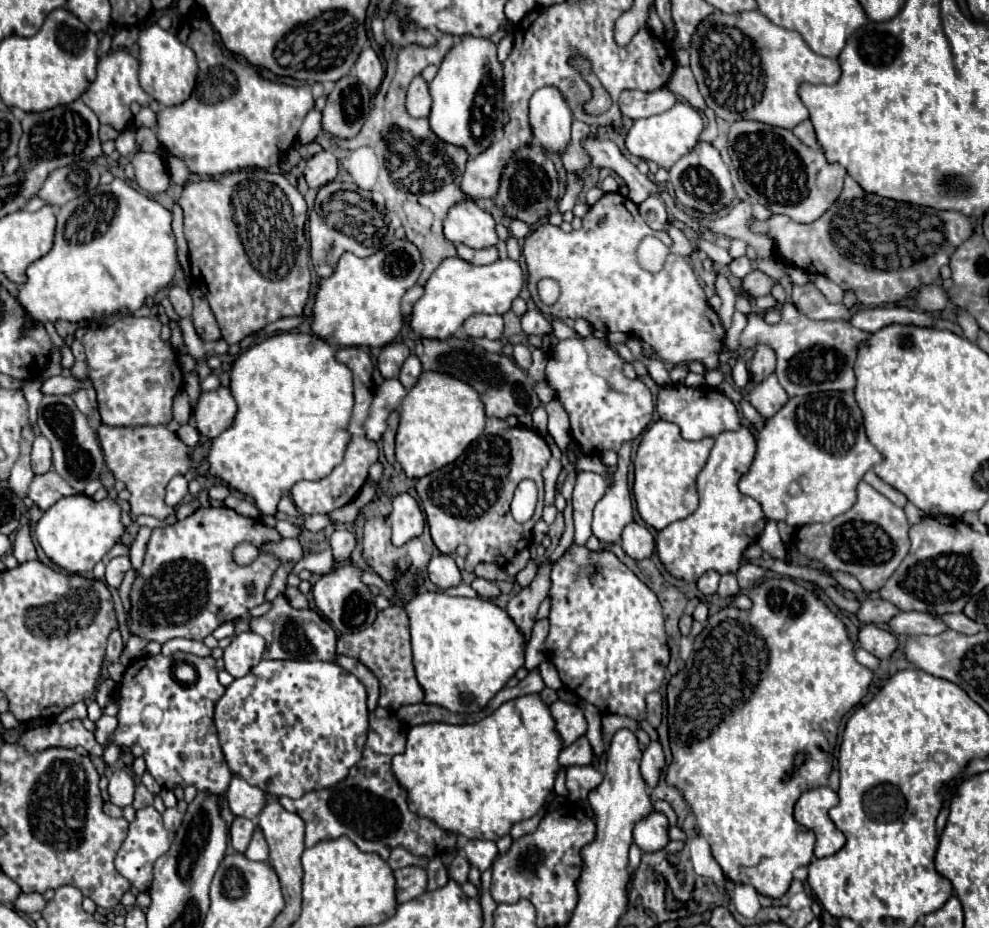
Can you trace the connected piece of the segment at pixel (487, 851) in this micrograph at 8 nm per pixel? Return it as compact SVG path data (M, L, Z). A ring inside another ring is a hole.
M468 841L464 847L464 853L474 867L478 867L480 871L486 871L490 869L494 857L498 855L498 849L494 841Z

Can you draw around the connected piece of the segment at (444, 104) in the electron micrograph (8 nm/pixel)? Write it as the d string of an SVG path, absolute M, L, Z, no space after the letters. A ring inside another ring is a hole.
M462 37L440 65L434 81L430 83L432 111L430 129L444 143L466 149L470 159L484 153L496 133L502 133L502 65L496 59L496 45L490 39Z

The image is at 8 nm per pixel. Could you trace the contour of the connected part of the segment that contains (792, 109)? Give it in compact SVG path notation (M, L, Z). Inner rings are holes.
M722 11L710 13L696 27L688 51L690 51L690 69L698 83L700 95L704 97L706 105L714 109L716 117L728 123L734 123L738 119L752 119L768 123L772 127L792 129L800 121L808 119L808 111L798 97L798 85L800 83L832 85L840 79L840 67L836 59L816 55L796 31L774 25L760 11L742 11L732 15Z

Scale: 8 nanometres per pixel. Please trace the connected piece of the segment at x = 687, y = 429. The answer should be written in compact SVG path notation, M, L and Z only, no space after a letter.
M682 383L662 387L656 397L656 411L660 413L660 419L676 423L686 441L700 441L704 437L716 437L722 431L736 431L740 427L740 417L734 403L708 385L698 387L698 389L686 387Z

